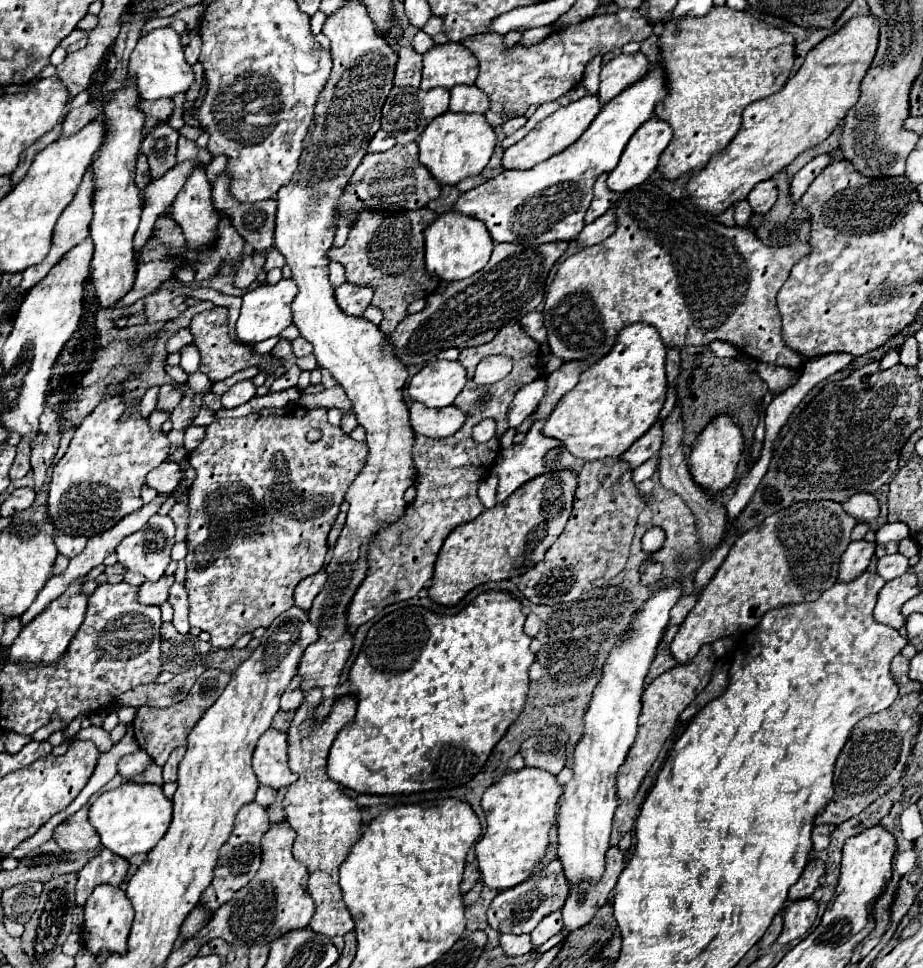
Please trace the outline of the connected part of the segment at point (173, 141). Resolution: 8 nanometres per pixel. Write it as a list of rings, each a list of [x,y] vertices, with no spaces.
[[[159,124],[141,144],[141,154],[147,156],[149,160],[149,174],[151,180],[161,178],[165,172],[169,172],[177,160],[177,140],[179,134],[169,126],[169,124]]]

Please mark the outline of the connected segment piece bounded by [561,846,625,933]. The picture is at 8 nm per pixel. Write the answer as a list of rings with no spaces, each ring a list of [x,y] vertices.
[[[617,846],[609,848],[607,852],[607,864],[605,864],[605,874],[599,884],[583,884],[583,888],[571,888],[571,894],[563,906],[563,923],[565,930],[571,933],[577,928],[587,926],[597,910],[609,902],[611,890],[617,884],[617,878],[621,870],[625,868],[623,854]]]

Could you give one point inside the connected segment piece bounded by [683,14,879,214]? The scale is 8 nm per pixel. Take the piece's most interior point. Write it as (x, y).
(775, 130)

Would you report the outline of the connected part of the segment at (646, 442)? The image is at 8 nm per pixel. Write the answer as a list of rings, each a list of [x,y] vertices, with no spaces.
[[[657,422],[657,424],[651,428],[651,432],[647,432],[647,436],[641,436],[641,438],[621,456],[621,460],[625,460],[631,468],[637,468],[637,466],[641,466],[645,460],[649,460],[655,452],[659,452],[661,442],[663,442],[663,428],[661,428],[661,424]]]

